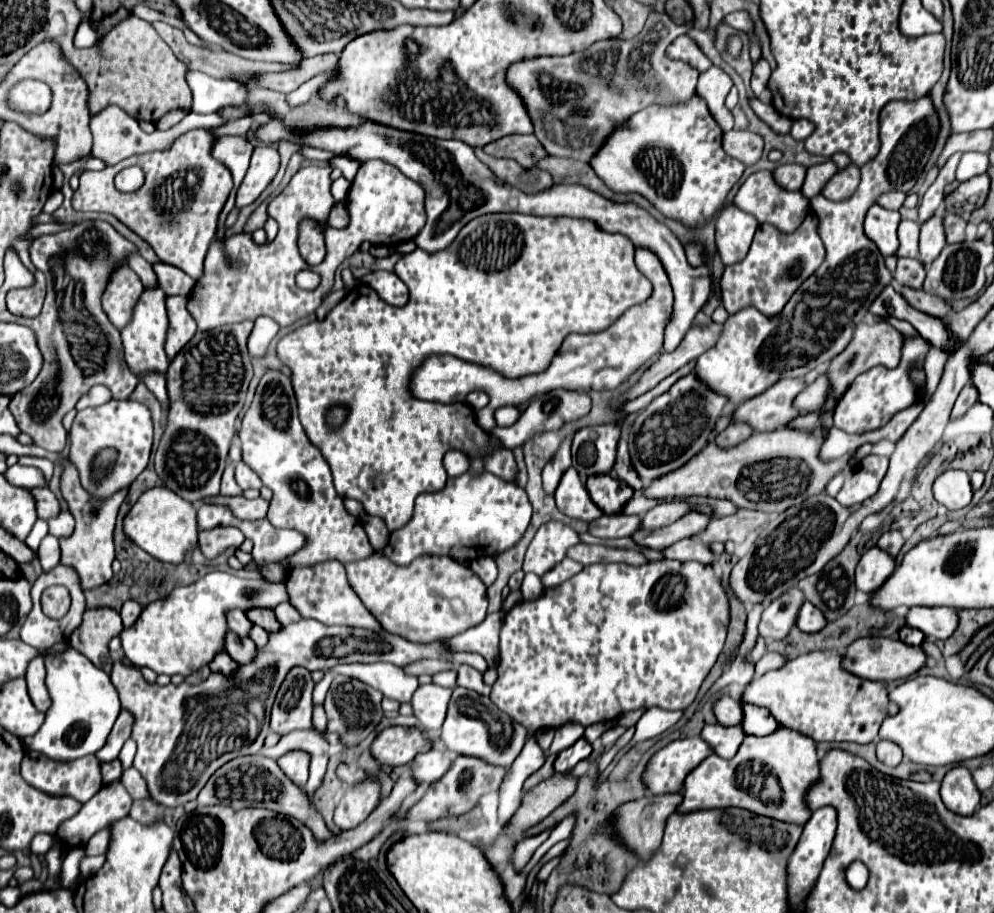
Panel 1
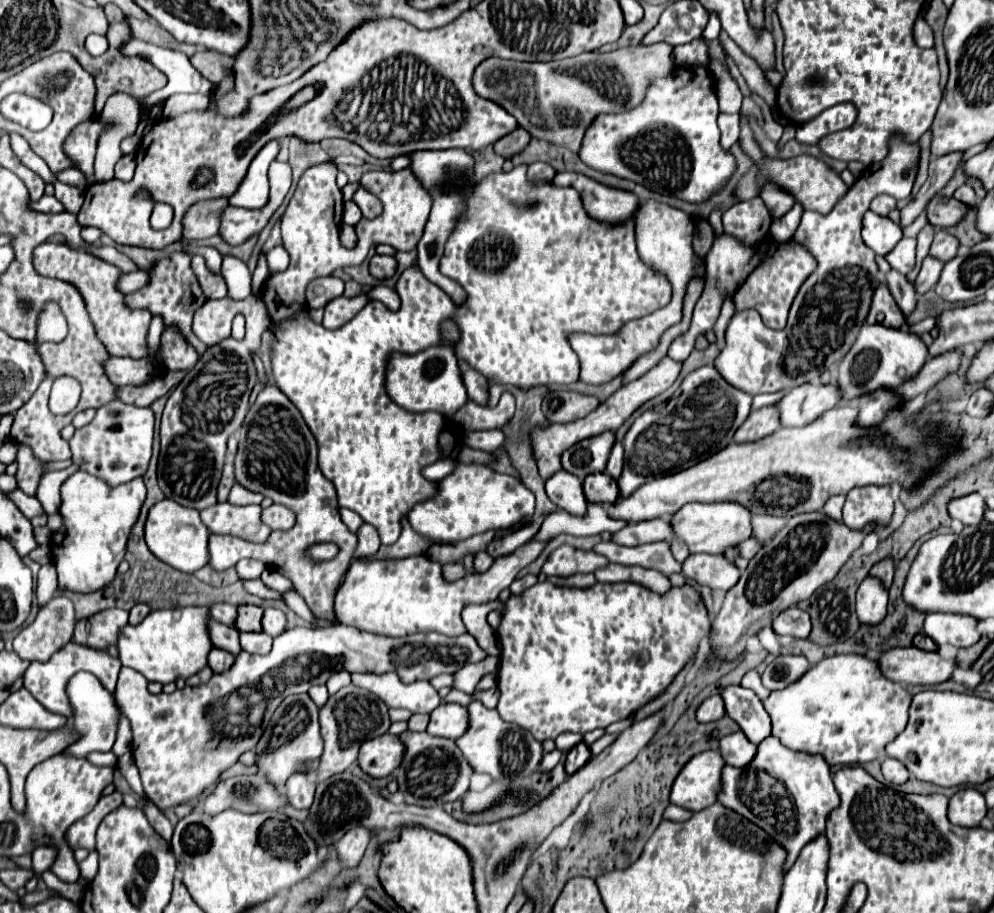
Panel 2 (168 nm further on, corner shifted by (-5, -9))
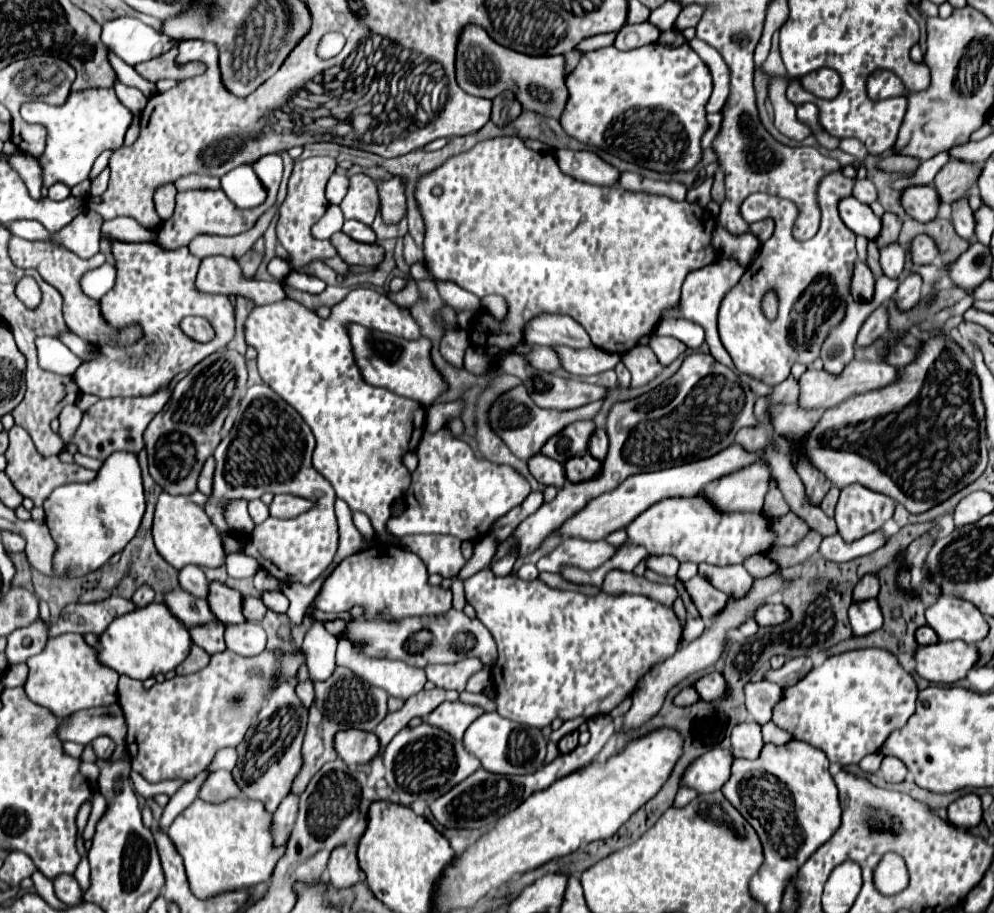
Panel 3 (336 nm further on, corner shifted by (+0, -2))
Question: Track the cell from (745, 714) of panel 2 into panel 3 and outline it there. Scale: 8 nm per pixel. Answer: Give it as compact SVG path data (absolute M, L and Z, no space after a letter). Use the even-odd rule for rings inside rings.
M709 673L695 683L695 689L699 691L701 699L715 701L715 699L723 699L723 691L727 691L727 681L723 679L721 673Z

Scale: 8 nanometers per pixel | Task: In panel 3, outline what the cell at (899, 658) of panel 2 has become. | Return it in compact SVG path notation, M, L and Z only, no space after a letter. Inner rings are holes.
M963 641L935 643L915 651L915 671L931 683L955 683L967 675L977 661L975 645Z

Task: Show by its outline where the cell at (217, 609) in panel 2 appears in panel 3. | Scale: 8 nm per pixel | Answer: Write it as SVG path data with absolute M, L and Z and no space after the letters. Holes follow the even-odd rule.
M187 567L179 571L179 583L183 589L193 593L193 597L207 599L209 597L209 581L199 567Z

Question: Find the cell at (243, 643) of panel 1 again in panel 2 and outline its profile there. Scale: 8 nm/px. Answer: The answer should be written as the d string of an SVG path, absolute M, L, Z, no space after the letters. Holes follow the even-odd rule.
M208 620L208 634L210 634L210 640L212 640L212 646L216 648L224 648L228 652L232 652L234 656L240 650L240 642L238 642L238 630L232 628L232 626L226 626L226 624L220 624L216 620Z

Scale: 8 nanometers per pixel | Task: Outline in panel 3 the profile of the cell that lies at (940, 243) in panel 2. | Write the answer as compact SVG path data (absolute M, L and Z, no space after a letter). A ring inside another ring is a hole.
M917 235L911 241L911 255L913 255L915 265L935 263L939 259L939 247L929 235Z

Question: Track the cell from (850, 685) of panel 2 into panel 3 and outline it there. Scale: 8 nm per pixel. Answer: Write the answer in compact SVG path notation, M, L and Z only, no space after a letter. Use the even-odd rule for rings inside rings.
M855 649L827 657L819 667L813 667L801 681L781 691L777 705L773 707L771 721L787 731L793 739L805 741L821 749L831 763L851 765L859 763L865 755L877 753L891 731L901 729L915 713L917 685L913 677L899 665L897 657L885 649Z

